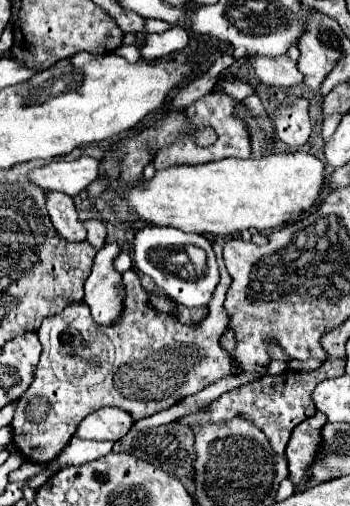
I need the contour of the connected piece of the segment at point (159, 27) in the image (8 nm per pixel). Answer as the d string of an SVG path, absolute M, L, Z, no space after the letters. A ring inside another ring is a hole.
M147 18L145 20L145 29L149 33L162 33L169 29L169 27L172 27L172 25L163 20L153 18Z

